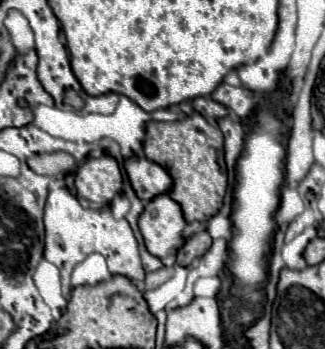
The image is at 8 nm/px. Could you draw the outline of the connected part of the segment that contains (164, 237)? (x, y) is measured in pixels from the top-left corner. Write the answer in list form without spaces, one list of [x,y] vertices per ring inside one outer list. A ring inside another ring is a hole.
[[[158,195],[146,203],[138,225],[146,249],[158,259],[176,255],[176,251],[186,243],[186,219],[180,205],[168,195]]]

